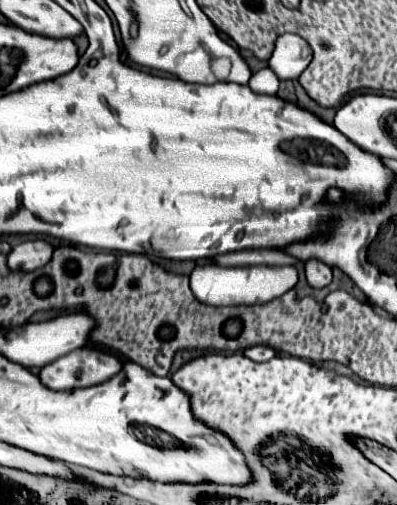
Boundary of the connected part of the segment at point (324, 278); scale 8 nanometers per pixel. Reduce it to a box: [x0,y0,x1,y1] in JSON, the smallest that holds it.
[306,259,332,287]

